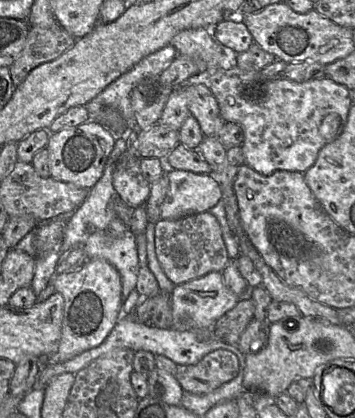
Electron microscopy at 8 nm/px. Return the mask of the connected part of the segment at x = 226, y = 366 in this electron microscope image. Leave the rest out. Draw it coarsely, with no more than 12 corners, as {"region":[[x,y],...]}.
{"region":[[214,350],[177,365],[183,391],[208,394],[237,375],[239,361]]}

